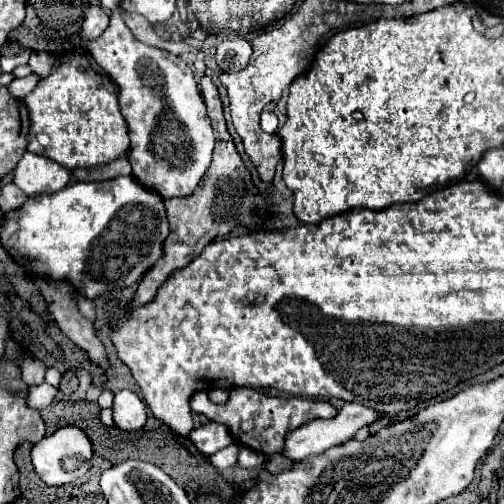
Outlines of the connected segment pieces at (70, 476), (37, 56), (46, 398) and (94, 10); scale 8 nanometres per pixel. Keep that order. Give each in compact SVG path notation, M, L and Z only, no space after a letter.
M65 426L65 428L59 428L57 432L53 432L51 436L45 436L43 440L39 440L33 446L31 462L37 468L39 478L47 486L69 484L69 482L85 476L89 472L89 468L93 466L93 444L91 444L91 440L87 438L87 434L81 428Z
M31 52L31 58L29 58L31 70L35 74L39 74L41 78L45 78L51 72L53 62L55 62L55 56L49 54L49 52Z
M45 382L39 384L39 386L29 386L29 392L27 392L27 406L29 406L31 410L41 412L41 410L45 410L45 408L53 402L55 392L57 392L57 388L53 388L53 386L45 384Z
M91 6L81 26L81 42L91 42L99 38L107 26L109 26L109 14L99 6Z

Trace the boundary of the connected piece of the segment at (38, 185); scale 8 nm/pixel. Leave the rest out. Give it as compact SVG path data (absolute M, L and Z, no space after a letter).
M27 150L13 170L13 182L27 196L53 194L69 182L69 170L45 156Z

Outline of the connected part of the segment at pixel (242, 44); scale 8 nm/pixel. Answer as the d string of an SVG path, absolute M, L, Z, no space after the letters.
M245 38L225 40L217 46L217 64L223 72L245 70L251 58L251 44Z

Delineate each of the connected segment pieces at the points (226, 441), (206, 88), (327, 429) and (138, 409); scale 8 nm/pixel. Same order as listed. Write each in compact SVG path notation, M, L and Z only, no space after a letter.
M207 422L207 424L191 430L189 438L195 444L195 448L205 456L211 456L217 450L223 450L225 446L229 446L233 442L229 430L225 430L225 426L215 424L215 422Z
M211 78L201 80L201 94L205 98L209 118L211 118L211 124L215 130L215 138L217 138L215 150L213 150L213 162L211 162L209 170L205 172L205 178L201 178L197 190L189 198L171 198L169 202L165 202L171 232L163 244L163 256L155 262L151 272L147 272L143 276L143 280L139 282L139 288L137 288L137 294L135 294L135 300L131 302L131 306L143 306L143 304L151 302L153 296L157 294L157 288L169 278L171 272L187 266L193 258L197 258L201 254L201 250L207 244L225 236L233 226L237 226L237 224L255 226L261 220L257 216L257 208L263 206L263 198L257 196L257 190L249 180L249 172L243 166L243 162L235 150L235 144L227 132L221 96Z
M349 402L349 404L345 404L339 410L339 414L335 418L307 422L307 426L301 426L293 434L289 434L289 438L285 438L285 454L283 456L293 458L293 460L305 460L305 458L309 458L313 454L323 454L325 450L329 450L333 446L339 446L339 444L343 444L347 440L351 440L357 434L357 430L375 424L379 418L381 418L381 414L377 410L365 408L365 406L357 404L357 402Z
M121 390L121 392L115 394L113 412L115 412L113 414L115 416L115 424L121 430L139 430L147 422L145 404L131 390Z

